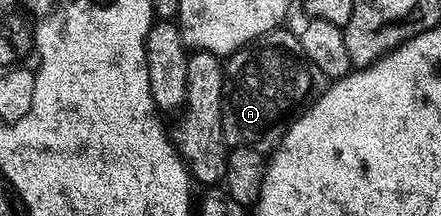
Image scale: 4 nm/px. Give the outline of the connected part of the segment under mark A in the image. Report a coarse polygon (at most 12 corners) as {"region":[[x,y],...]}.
{"region":[[280,26],[226,57],[231,148],[274,153],[328,91]]}

